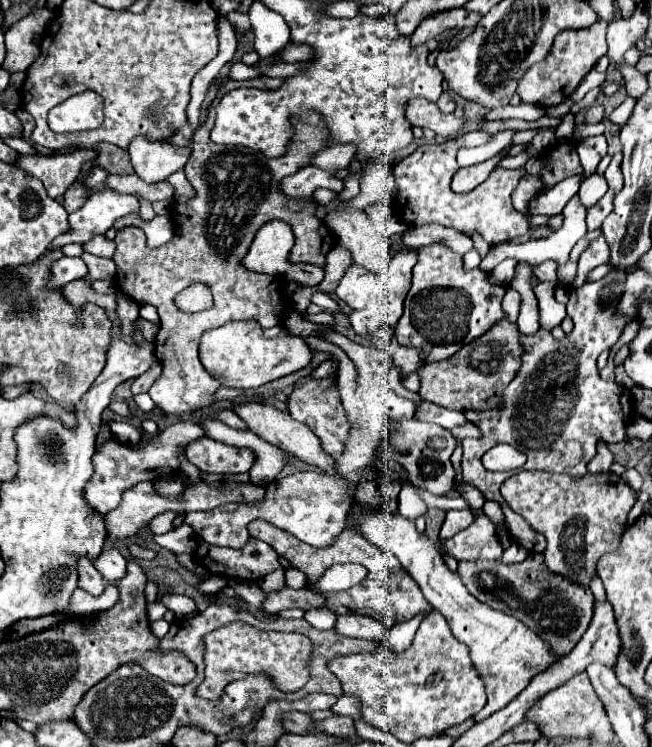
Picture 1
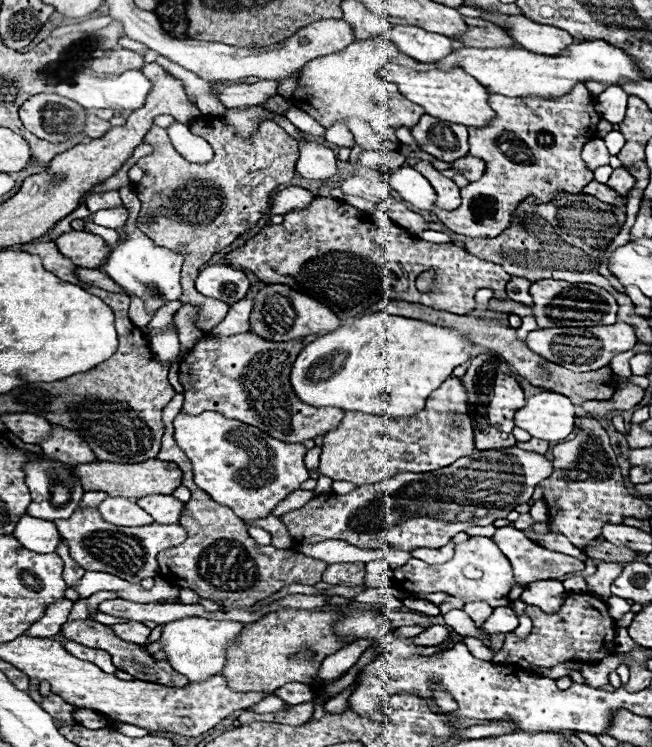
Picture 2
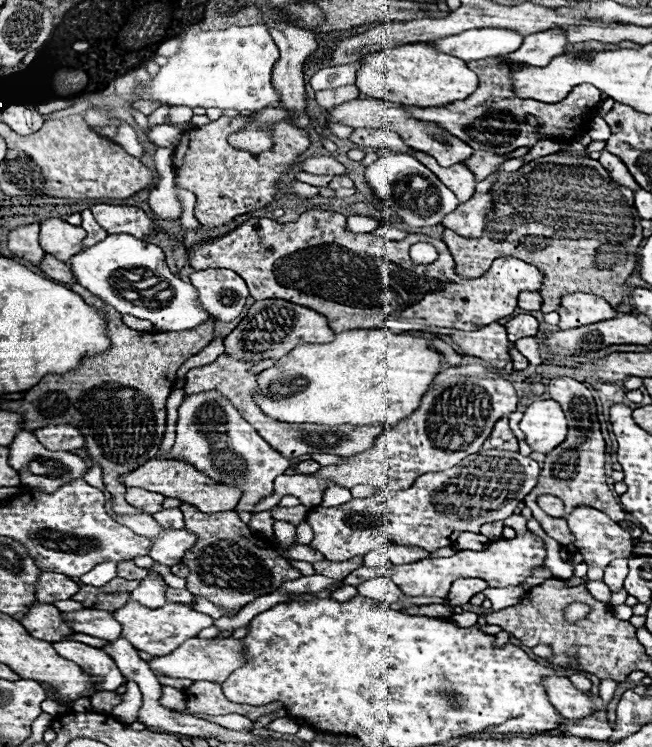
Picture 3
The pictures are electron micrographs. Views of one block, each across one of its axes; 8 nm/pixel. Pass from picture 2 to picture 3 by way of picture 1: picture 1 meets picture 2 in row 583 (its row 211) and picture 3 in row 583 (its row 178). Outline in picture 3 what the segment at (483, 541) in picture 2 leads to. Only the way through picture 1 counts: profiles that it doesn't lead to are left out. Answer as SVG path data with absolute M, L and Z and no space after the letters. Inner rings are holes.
M534 532L528 534L516 534L512 540L498 540L492 542L482 552L470 552L470 550L458 550L450 558L434 558L434 560L418 560L410 564L396 564L392 580L400 586L402 592L410 596L436 596L444 598L450 590L450 584L456 578L482 578L490 588L508 588L508 586L520 586L528 576L532 566L540 566L546 558L546 544L540 536Z

